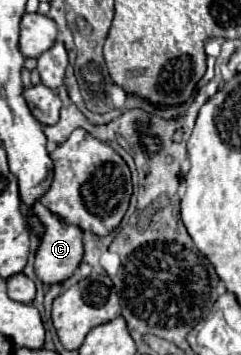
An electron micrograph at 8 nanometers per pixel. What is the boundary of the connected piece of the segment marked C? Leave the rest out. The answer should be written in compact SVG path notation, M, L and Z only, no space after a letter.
M40 202L34 204L34 214L42 220L46 232L44 236L40 238L40 248L38 248L38 254L36 254L36 276L44 282L44 284L62 284L66 282L78 268L82 256L84 256L84 232L82 228L74 226L74 224L66 224L62 222L56 214L52 214L48 208L44 208Z

